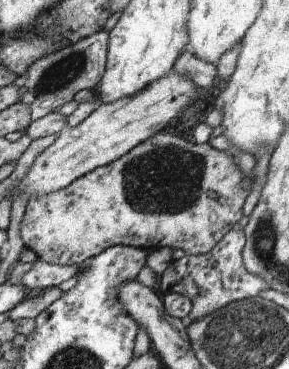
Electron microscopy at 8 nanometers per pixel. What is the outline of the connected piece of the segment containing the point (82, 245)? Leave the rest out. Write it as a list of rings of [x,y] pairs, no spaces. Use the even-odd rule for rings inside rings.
[[[163,130],[109,164],[80,176],[67,187],[30,197],[20,222],[19,236],[41,261],[63,266],[86,265],[92,257],[113,245],[131,245],[151,253],[168,246],[181,248],[187,255],[202,255],[215,248],[221,235],[239,222],[253,183],[252,172],[246,177],[229,152]]]

